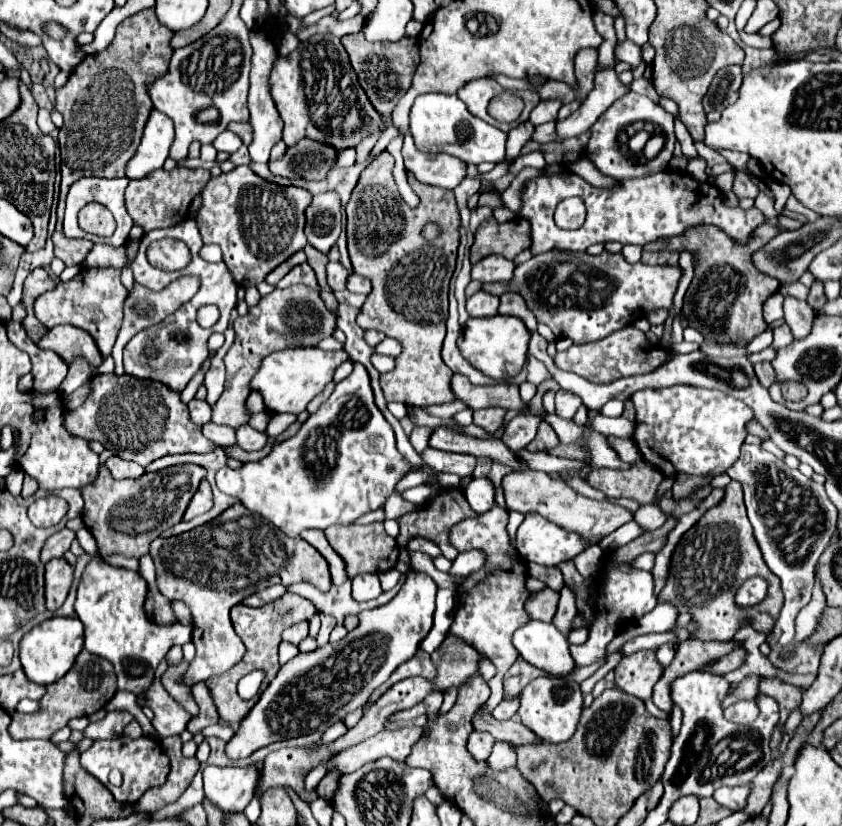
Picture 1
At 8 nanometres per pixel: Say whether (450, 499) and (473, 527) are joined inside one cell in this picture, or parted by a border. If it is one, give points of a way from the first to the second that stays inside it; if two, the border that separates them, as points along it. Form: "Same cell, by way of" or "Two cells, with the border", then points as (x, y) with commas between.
Two cells, with the border (458, 553), (449, 544), (448, 535), (450, 529), (461, 522), (461, 520), (474, 518), (476, 515)

